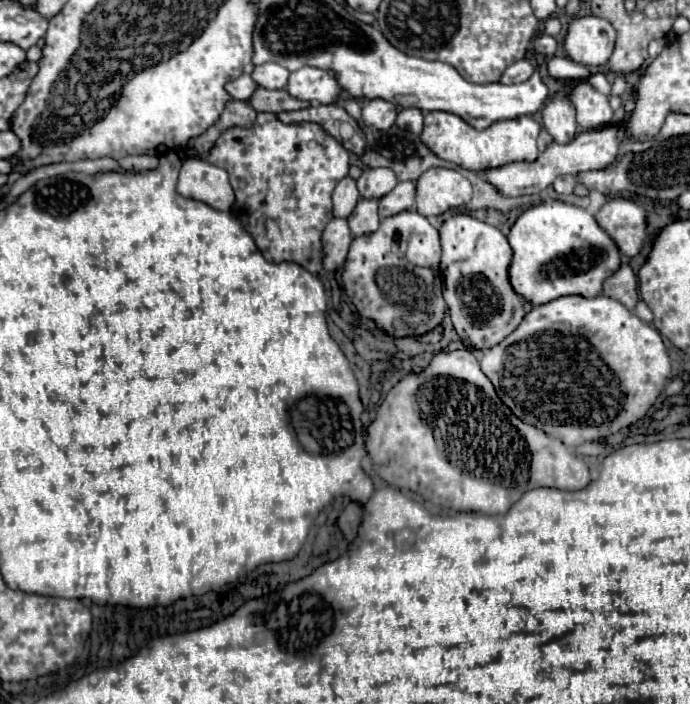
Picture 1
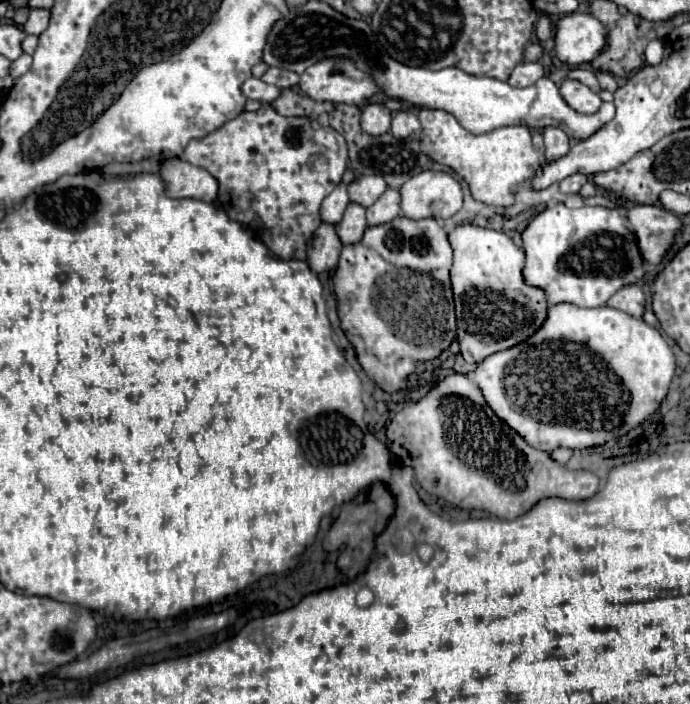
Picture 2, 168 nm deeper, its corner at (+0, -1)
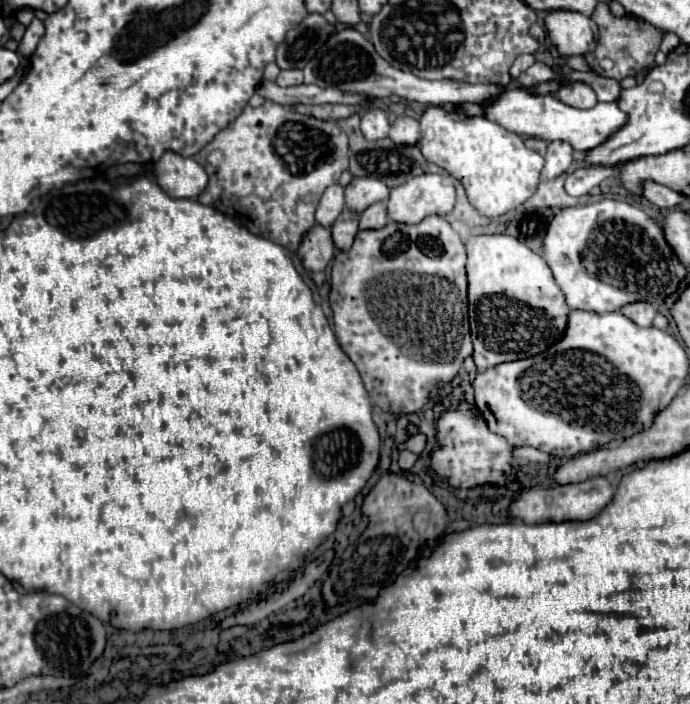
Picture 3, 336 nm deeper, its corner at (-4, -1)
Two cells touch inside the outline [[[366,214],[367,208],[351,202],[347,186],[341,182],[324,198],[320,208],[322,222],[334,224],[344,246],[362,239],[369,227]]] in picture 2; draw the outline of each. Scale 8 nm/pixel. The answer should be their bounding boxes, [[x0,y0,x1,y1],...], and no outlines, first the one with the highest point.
[[320,183,351,224],[335,202,368,246]]

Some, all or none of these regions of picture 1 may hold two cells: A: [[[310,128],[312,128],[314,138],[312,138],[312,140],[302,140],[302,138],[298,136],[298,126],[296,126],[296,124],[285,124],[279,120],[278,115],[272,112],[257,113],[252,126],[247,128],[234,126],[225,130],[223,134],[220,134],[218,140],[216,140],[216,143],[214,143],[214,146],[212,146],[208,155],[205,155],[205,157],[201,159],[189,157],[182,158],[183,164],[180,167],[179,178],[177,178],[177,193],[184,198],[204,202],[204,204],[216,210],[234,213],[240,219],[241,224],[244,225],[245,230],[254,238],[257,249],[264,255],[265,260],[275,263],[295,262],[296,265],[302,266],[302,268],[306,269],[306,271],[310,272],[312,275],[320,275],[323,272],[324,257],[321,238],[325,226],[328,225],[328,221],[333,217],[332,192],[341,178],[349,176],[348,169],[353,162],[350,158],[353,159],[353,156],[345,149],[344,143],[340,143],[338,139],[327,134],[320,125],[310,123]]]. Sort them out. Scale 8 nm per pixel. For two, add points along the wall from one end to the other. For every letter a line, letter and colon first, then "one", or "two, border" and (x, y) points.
A: two, border (201, 158), (215, 165), (217, 164), (227, 173), (228, 181), (234, 194), (230, 211)

